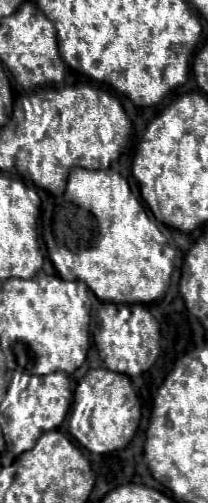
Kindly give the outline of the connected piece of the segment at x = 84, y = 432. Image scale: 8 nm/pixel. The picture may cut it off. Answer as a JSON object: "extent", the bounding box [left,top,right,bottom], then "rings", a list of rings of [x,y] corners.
{"extent":[68,368,139,454],"rings":[[[107,368],[89,370],[78,383],[68,418],[69,434],[93,454],[107,454],[125,448],[135,436],[139,424],[139,400],[129,376]]]}

